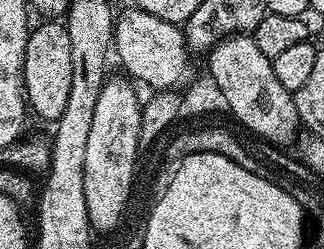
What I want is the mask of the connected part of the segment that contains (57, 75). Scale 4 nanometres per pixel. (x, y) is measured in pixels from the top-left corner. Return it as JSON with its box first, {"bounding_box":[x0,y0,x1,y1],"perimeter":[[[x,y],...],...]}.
{"bounding_box":[23,21,73,121],"perimeter":[[[43,21],[39,28],[32,30],[27,37],[25,57],[23,58],[23,90],[26,105],[32,112],[36,111],[43,119],[58,121],[61,113],[65,113],[65,105],[69,102],[69,84],[73,78],[73,65],[71,64],[69,50],[69,33],[66,26],[59,21]]]}

